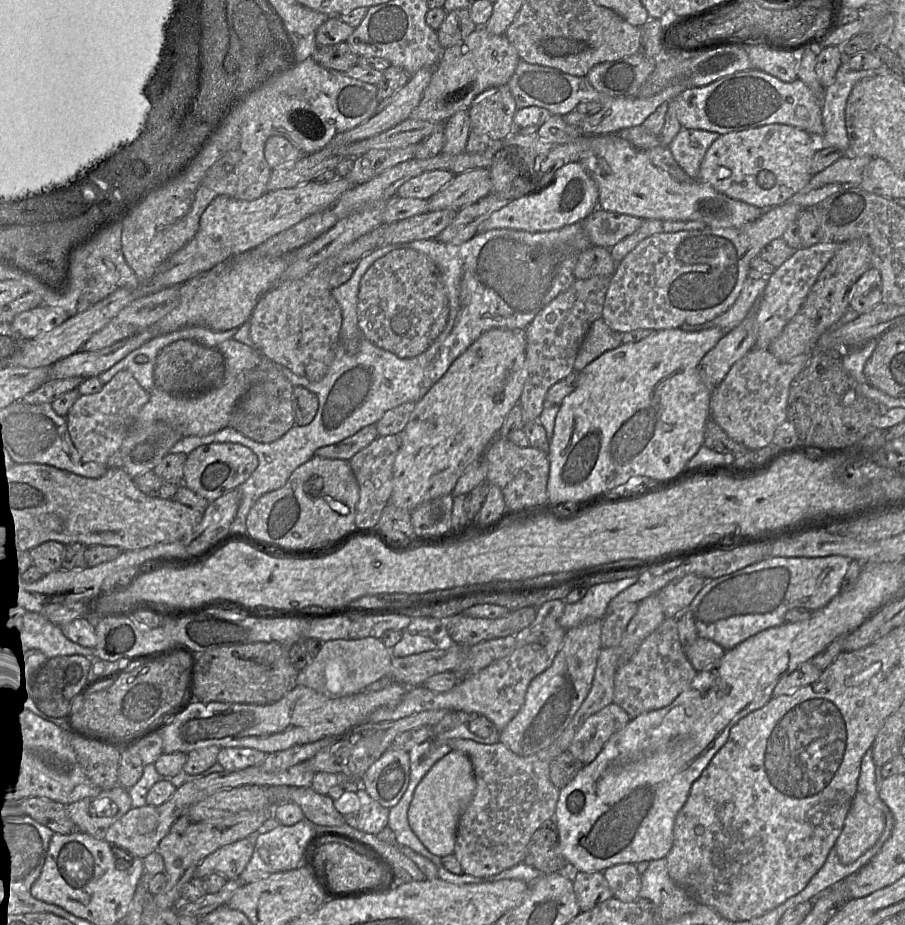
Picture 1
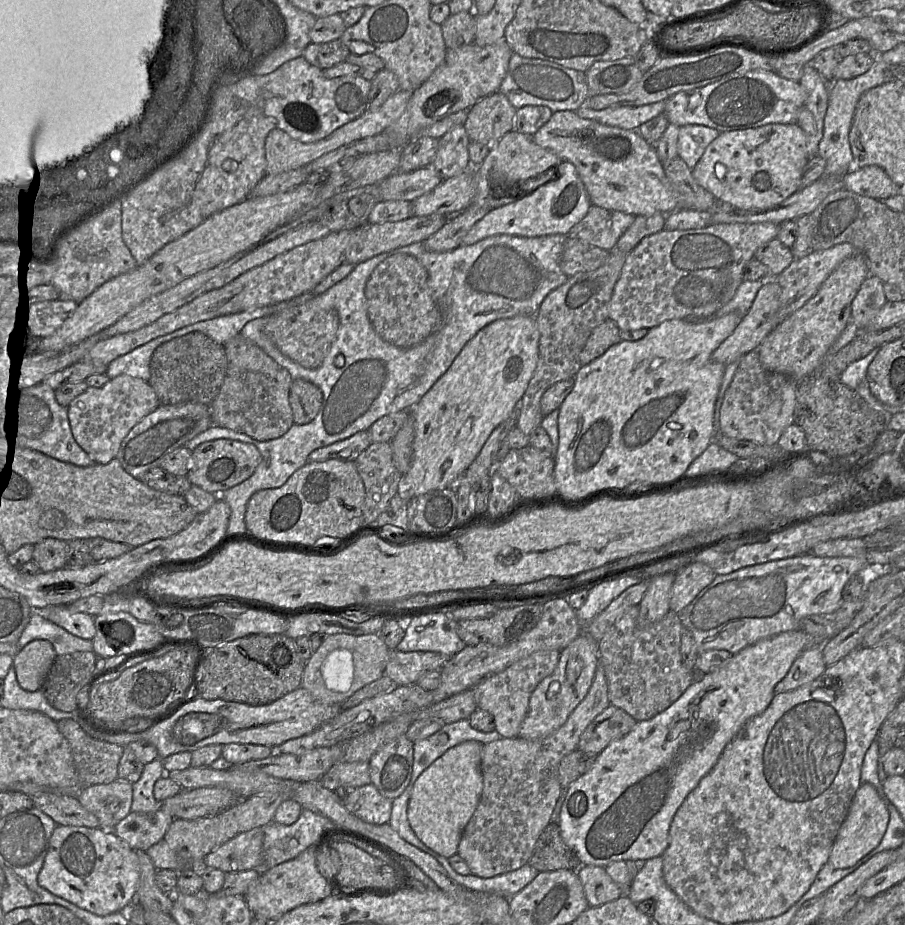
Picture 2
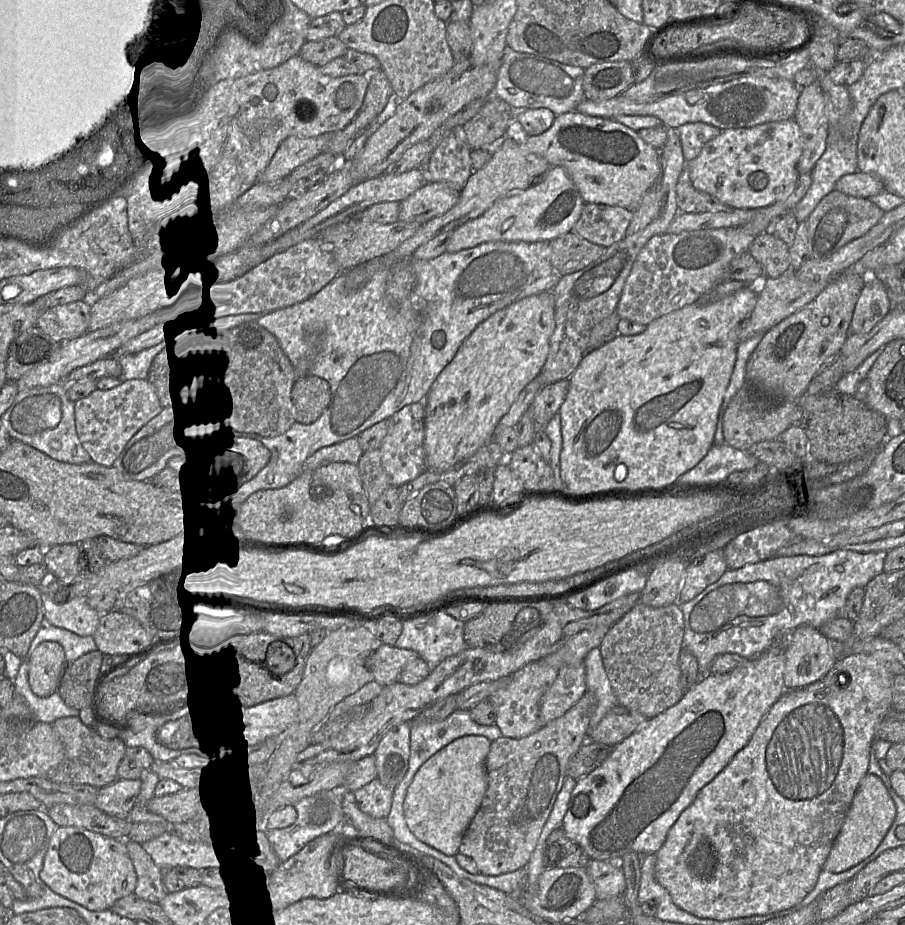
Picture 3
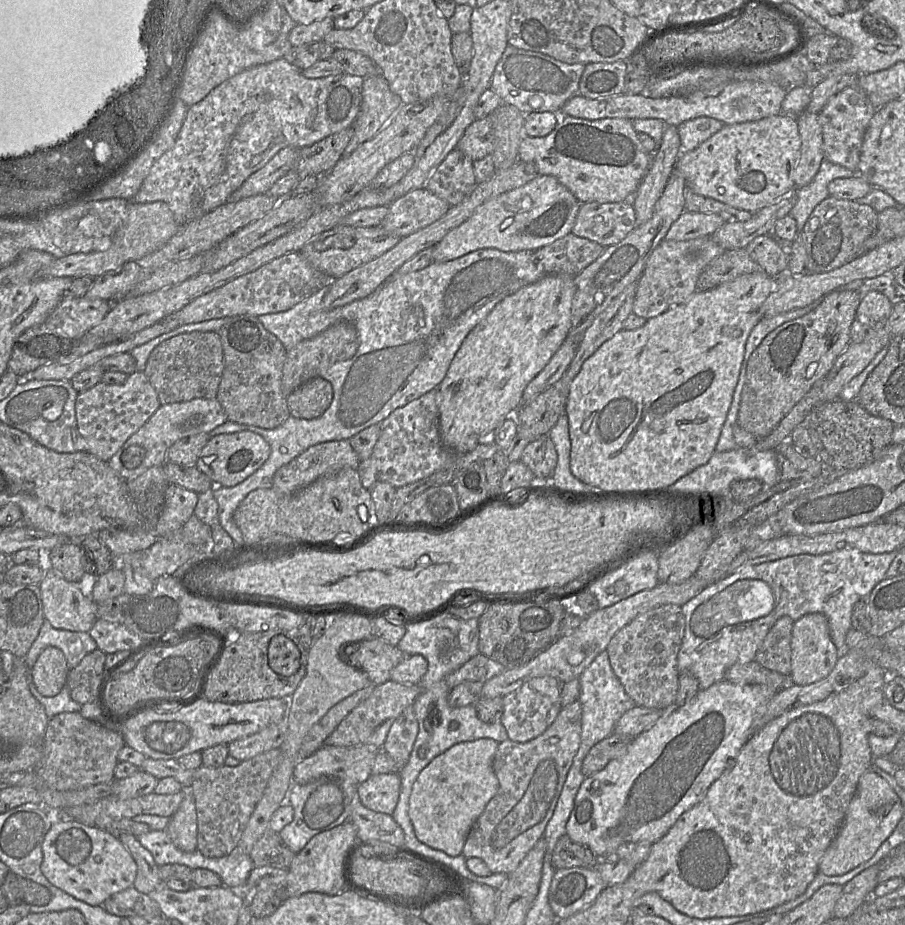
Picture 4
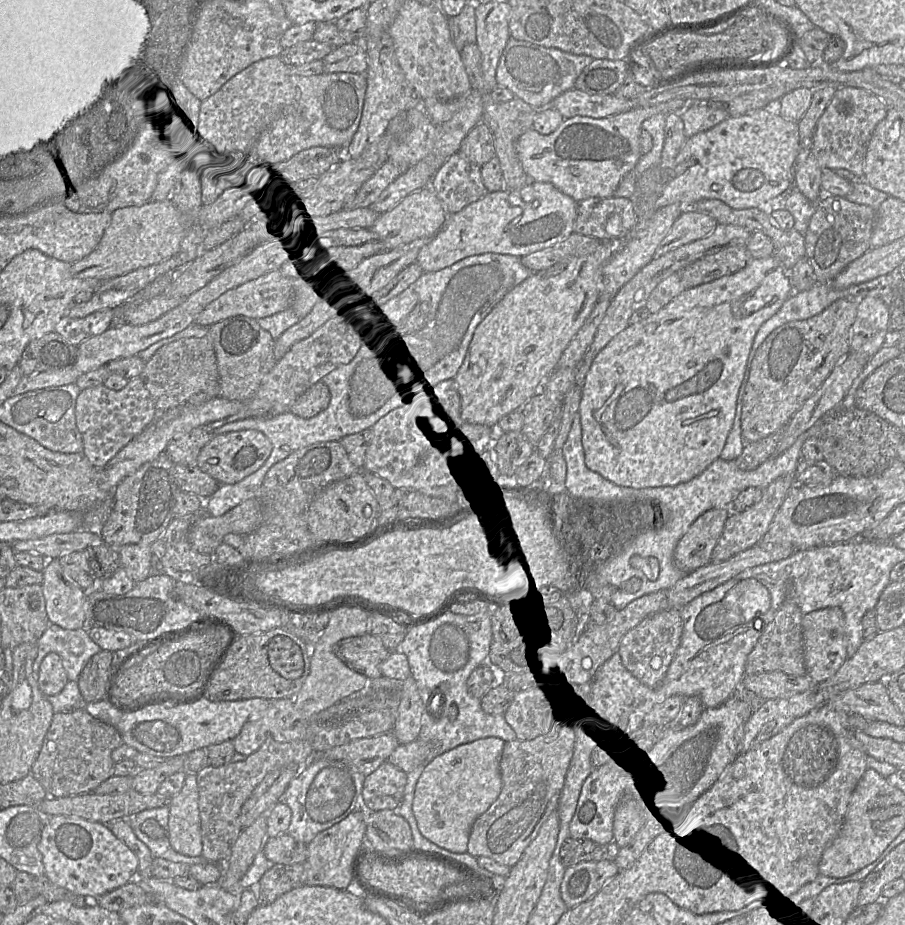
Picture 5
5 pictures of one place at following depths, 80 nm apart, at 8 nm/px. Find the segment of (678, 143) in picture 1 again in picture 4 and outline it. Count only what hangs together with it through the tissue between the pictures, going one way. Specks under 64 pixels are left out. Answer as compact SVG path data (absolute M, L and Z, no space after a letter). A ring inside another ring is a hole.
M706 116L682 122L677 127L682 151L694 150L723 126L723 122Z

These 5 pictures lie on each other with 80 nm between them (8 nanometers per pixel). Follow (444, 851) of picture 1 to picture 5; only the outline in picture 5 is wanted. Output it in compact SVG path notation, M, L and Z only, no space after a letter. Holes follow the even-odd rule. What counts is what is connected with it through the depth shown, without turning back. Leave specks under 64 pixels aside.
M486 737L459 745L428 763L417 781L413 813L421 834L437 846L454 853L467 852L471 829L475 821L496 801L502 790L500 761L505 741Z

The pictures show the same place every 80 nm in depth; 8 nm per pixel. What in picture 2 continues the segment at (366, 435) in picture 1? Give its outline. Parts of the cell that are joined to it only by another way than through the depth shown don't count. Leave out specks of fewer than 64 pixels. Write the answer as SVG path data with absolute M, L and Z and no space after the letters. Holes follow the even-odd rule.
M362 430L354 435L334 442L325 447L317 448L310 453L308 461L325 461L338 459L342 461L355 461L356 458L371 444L368 430Z

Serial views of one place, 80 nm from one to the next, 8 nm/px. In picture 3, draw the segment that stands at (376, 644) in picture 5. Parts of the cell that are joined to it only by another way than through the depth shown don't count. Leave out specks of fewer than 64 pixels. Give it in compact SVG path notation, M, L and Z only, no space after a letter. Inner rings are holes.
M381 644L366 659L365 665L376 682L388 686L398 681L403 668L418 657L419 653L414 650Z

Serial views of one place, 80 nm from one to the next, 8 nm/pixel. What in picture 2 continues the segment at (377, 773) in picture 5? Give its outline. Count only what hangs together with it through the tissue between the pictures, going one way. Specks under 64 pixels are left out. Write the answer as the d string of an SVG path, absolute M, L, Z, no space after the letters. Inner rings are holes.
M368 783L342 799L344 807L359 819L377 825L389 823L393 800L384 797Z

